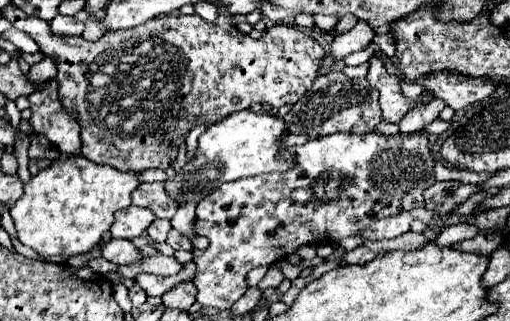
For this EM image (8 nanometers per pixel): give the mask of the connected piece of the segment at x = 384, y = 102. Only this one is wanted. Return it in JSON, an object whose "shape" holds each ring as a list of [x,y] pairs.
{"shape":[[[379,57],[369,59],[367,81],[381,93],[379,107],[383,109],[383,121],[399,123],[407,111],[411,111],[419,101],[431,101],[431,93],[421,93],[417,99],[409,99],[401,91],[401,81],[395,75],[389,75]]]}

